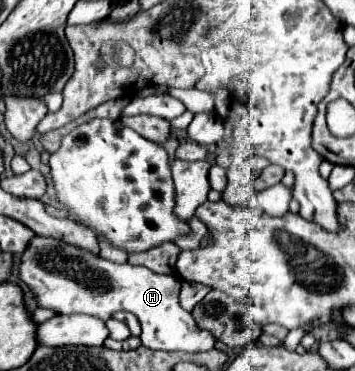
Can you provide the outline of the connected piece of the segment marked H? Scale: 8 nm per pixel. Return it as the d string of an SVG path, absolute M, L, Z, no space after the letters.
M33 236L19 260L19 280L35 294L39 308L49 308L55 314L89 314L107 322L117 310L127 310L139 318L141 342L151 350L183 350L201 352L211 350L215 338L197 328L191 312L179 306L181 282L169 274L157 274L145 266L133 266L129 262L115 264L65 244L65 240L53 240L53 236Z

